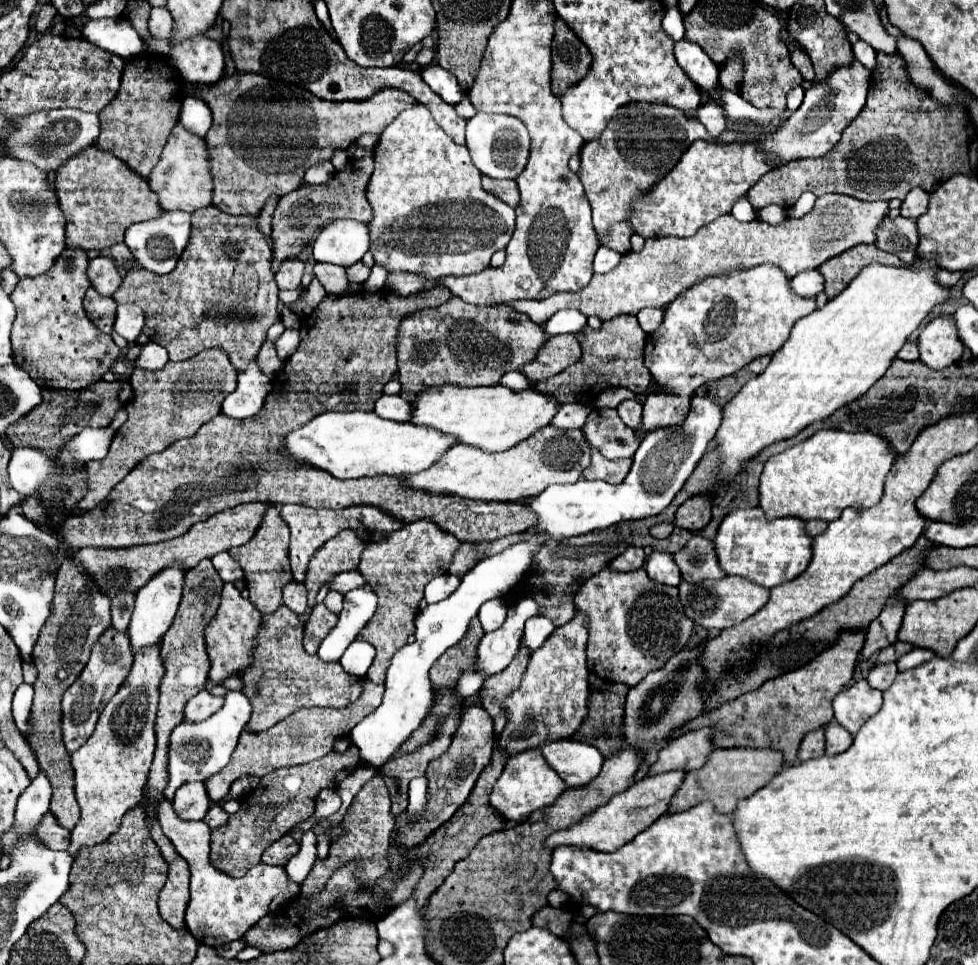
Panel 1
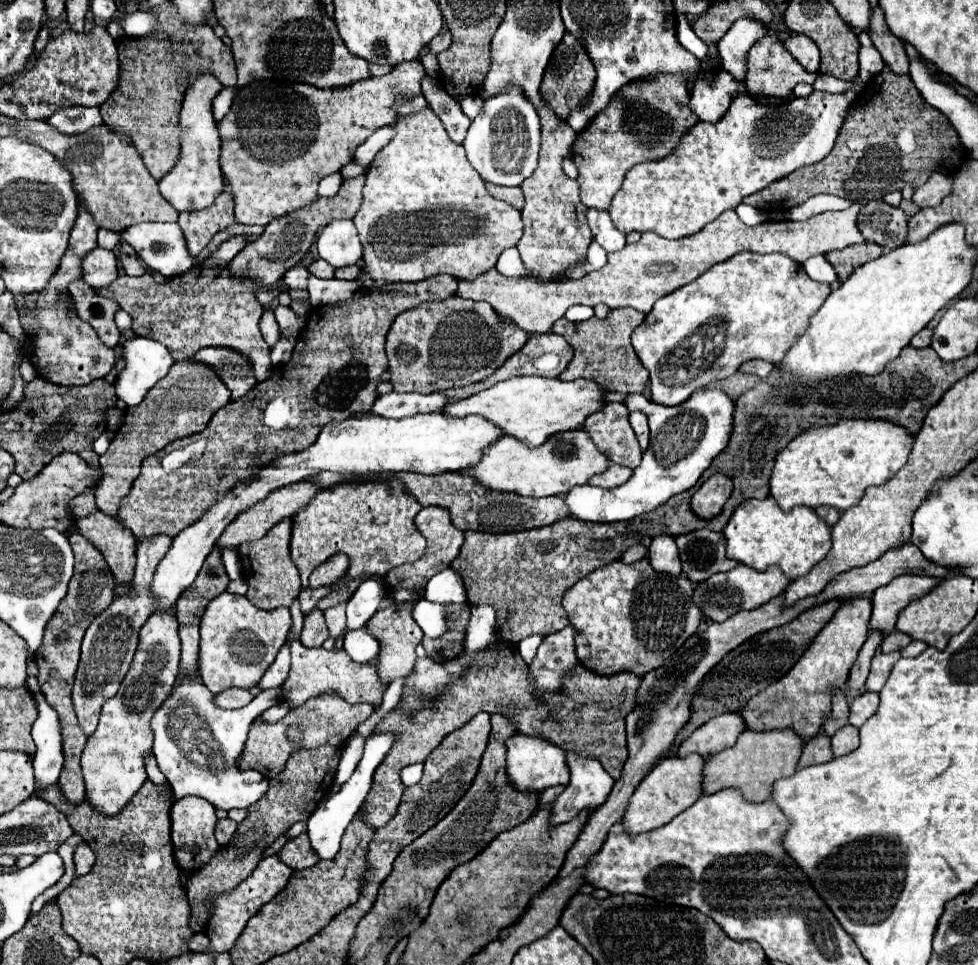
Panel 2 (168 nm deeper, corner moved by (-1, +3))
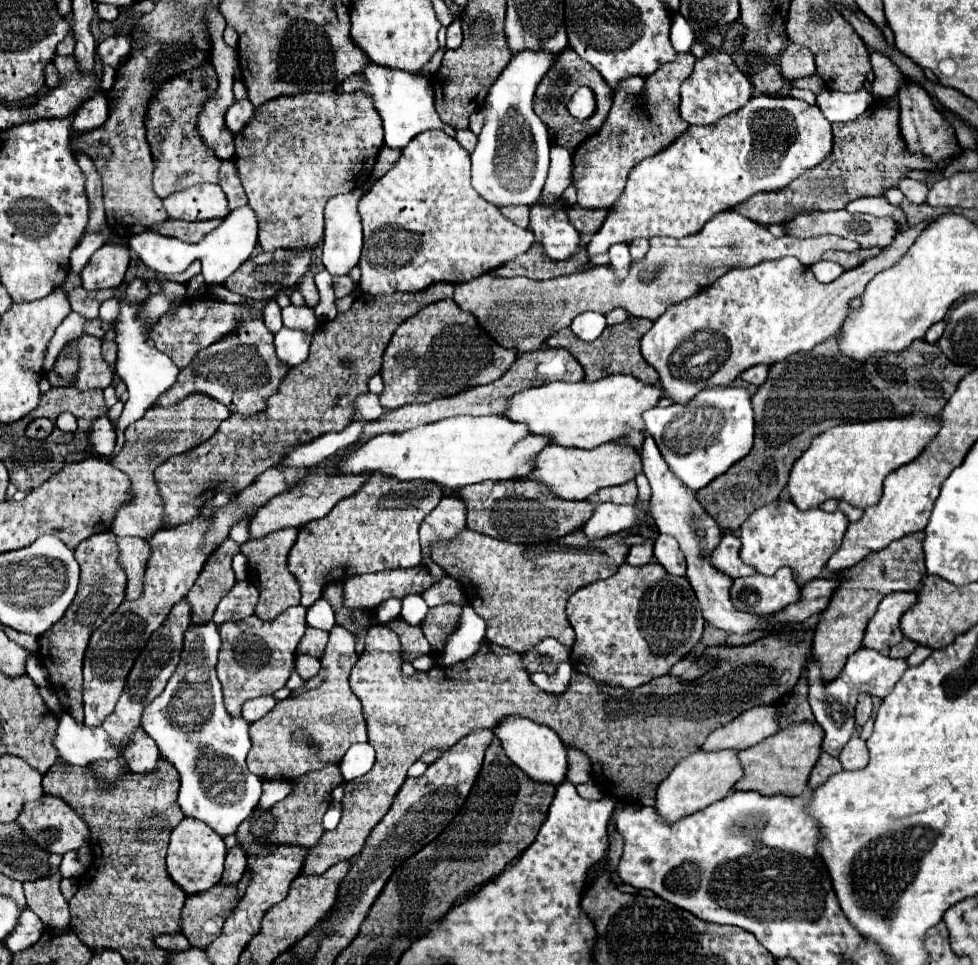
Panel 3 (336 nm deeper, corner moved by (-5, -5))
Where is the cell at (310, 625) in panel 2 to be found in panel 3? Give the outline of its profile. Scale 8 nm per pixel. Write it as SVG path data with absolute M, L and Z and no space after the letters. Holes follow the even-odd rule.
M306 627L306 633L302 637L302 641L298 643L296 653L308 653L312 657L322 657L324 649L328 643L328 633L322 629L314 629L314 627Z

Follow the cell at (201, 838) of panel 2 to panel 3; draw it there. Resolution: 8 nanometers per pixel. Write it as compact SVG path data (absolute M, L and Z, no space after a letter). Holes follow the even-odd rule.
M182 819L182 823L172 831L170 837L170 847L166 857L168 875L180 889L184 889L186 895L204 893L220 883L224 871L224 857L226 857L226 847L222 837L212 833L212 829L202 821Z

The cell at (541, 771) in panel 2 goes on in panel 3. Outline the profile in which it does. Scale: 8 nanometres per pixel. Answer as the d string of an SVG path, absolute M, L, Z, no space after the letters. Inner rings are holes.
M508 715L492 731L500 739L510 761L516 763L522 771L526 771L528 777L532 777L534 781L546 781L546 783L552 783L552 785L558 785L558 783L564 781L566 769L568 769L566 749L564 749L560 737L552 729L548 729L540 723L534 723L526 717Z

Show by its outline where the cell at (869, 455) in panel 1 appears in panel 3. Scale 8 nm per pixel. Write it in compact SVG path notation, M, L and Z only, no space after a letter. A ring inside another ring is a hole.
M888 417L884 421L870 421L870 423L852 423L852 425L838 425L828 429L826 433L814 437L812 445L802 453L802 457L796 461L796 465L790 471L788 481L788 493L794 505L802 511L810 507L822 505L826 499L844 499L854 507L866 509L880 501L882 497L882 481L888 473L894 469L910 463L916 459L922 449L936 437L938 429L942 425L942 417Z

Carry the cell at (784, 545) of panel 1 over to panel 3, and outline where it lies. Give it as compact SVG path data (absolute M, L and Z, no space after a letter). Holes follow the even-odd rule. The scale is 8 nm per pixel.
M778 499L756 509L756 513L744 521L740 535L740 557L762 575L774 575L780 567L790 567L796 573L796 581L806 585L820 575L828 559L838 551L846 527L848 517L840 509L834 513L822 511L818 507L800 511L792 501Z

